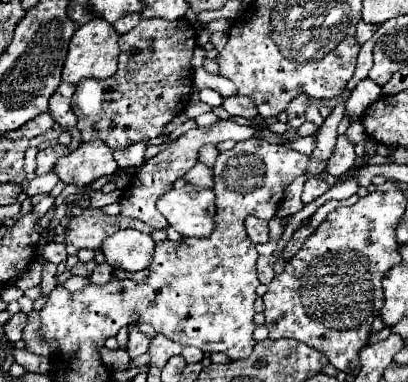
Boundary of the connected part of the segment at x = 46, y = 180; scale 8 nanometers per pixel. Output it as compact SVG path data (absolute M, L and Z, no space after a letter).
M53 172L43 174L43 176L35 176L29 186L23 190L27 196L35 196L35 194L49 194L53 190L53 186L57 184L57 176Z

